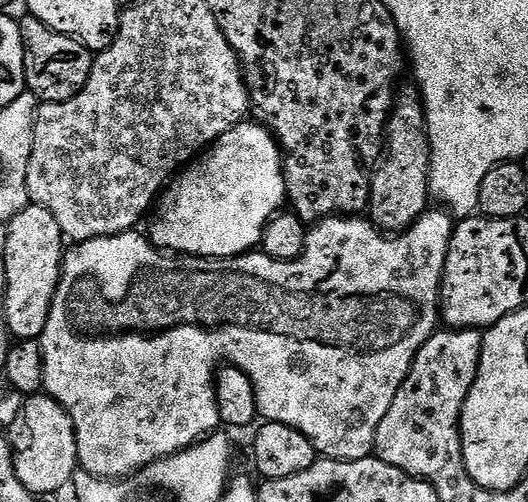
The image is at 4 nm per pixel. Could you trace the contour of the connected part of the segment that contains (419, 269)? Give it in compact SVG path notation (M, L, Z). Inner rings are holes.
M437 210L441 211L426 211L405 231L392 237L384 231L378 231L365 217L322 219L306 234L303 253L295 260L273 260L257 249L233 259L199 259L195 255L166 253L154 247L137 229L125 231L121 235L73 243L64 252L61 279L39 342L43 353L43 391L70 415L74 423L80 470L100 479L121 481L124 475L144 472L155 461L165 459L168 455L178 455L180 451L214 434L221 418L217 412L213 384L217 368L226 361L240 367L251 377L251 385L255 385L257 413L262 420L299 429L299 433L303 433L303 437L315 445L318 456L347 461L370 458L374 454L373 442L379 421L387 417L387 409L391 409L391 401L395 401L395 393L399 393L399 385L403 385L419 349L439 327L441 278L445 272L449 243L453 240L455 219L448 210Z

